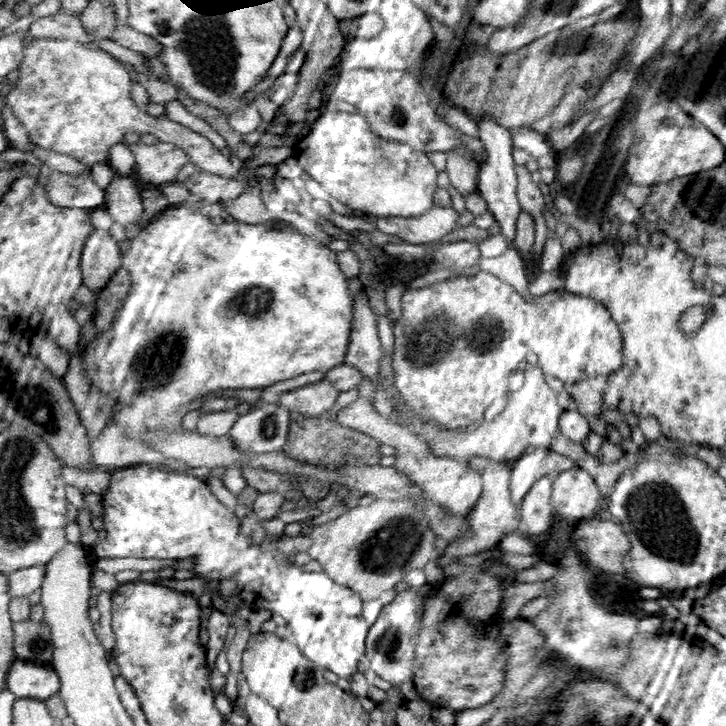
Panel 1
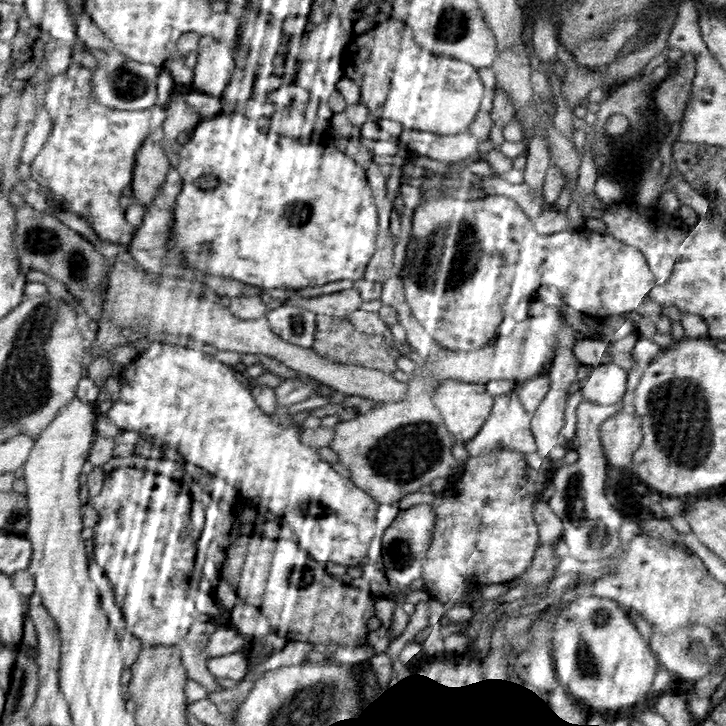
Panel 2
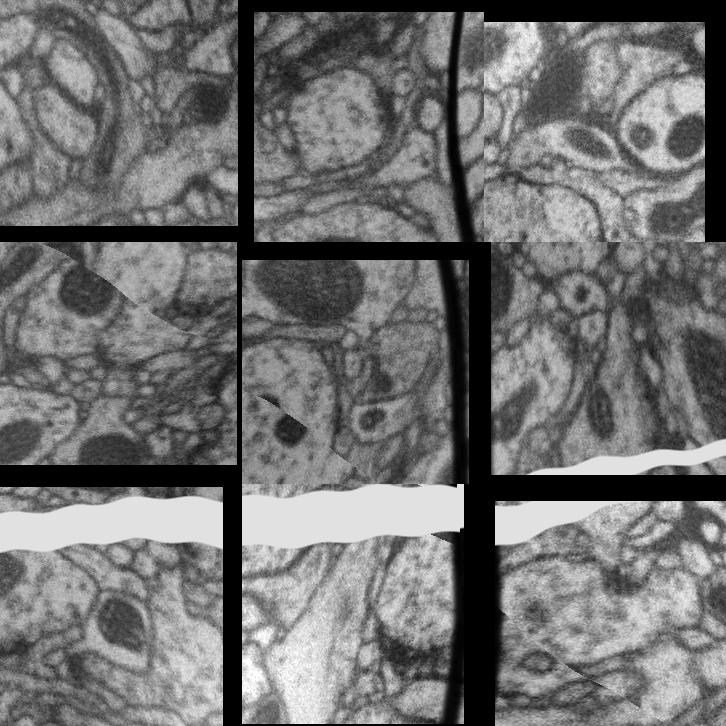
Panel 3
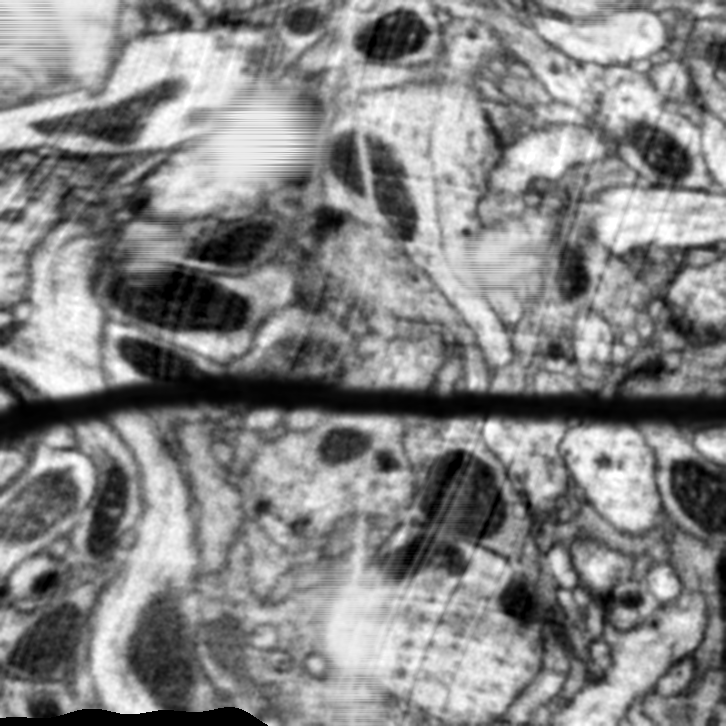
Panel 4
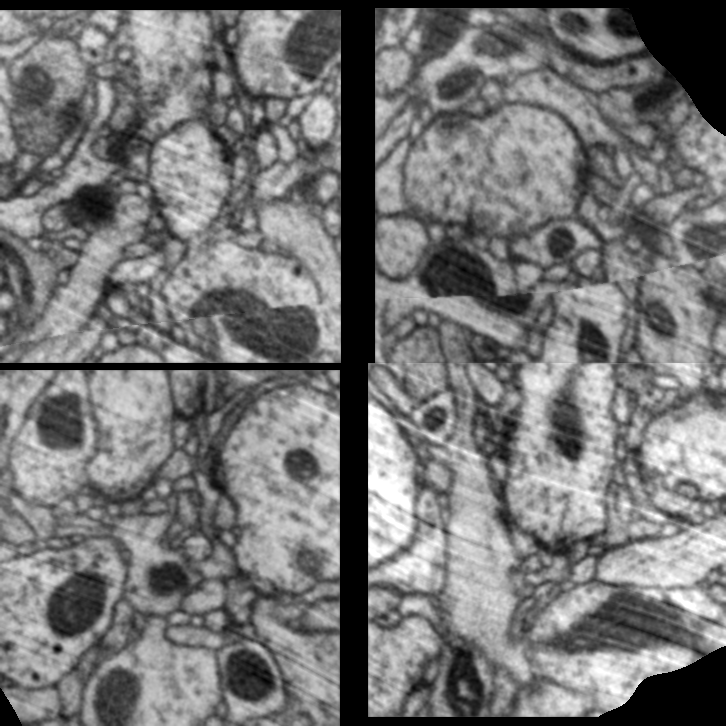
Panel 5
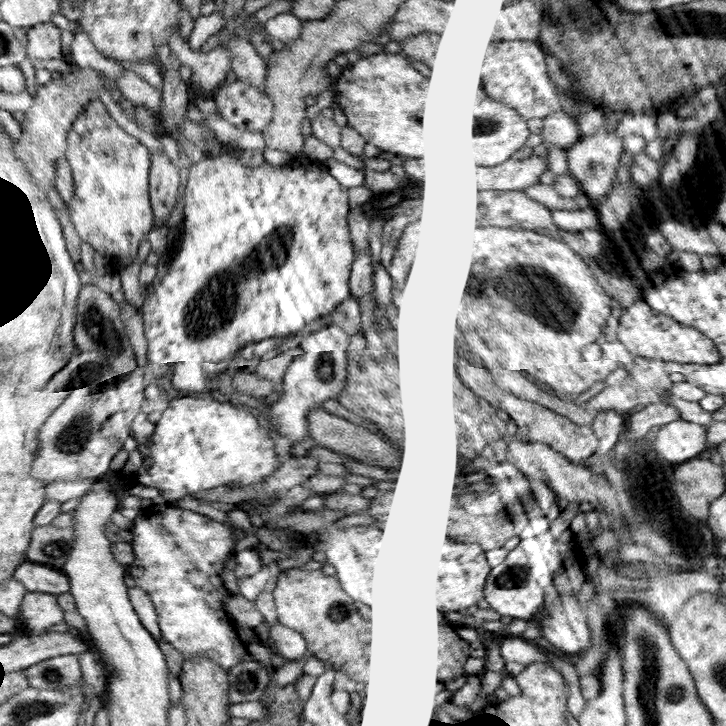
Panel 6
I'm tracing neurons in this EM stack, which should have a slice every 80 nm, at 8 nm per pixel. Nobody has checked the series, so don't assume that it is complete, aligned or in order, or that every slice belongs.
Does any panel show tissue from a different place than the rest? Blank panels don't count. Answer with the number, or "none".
4

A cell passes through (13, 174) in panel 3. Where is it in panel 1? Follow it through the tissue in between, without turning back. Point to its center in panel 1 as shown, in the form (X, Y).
(407, 34)

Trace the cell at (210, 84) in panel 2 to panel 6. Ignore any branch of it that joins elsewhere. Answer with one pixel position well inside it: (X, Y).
(209, 71)

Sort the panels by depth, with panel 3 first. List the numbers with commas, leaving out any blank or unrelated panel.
3, 5, 2, 1, 6

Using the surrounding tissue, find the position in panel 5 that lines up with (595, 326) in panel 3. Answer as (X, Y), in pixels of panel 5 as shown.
(588, 264)

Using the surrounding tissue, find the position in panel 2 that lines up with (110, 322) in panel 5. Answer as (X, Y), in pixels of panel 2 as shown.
(497, 138)

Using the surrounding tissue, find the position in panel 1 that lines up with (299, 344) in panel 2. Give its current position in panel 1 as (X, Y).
(275, 446)

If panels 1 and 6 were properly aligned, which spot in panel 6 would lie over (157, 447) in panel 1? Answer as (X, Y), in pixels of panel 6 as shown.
(222, 378)

